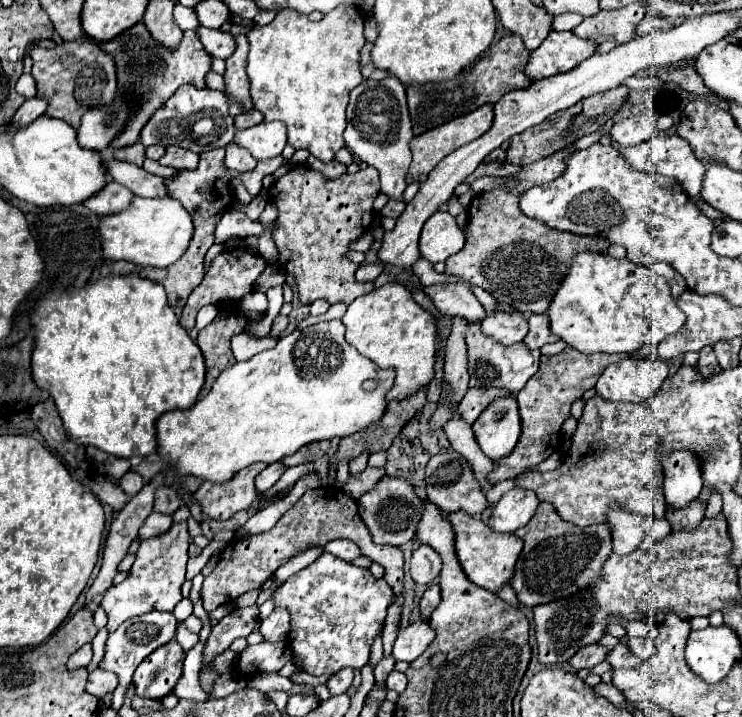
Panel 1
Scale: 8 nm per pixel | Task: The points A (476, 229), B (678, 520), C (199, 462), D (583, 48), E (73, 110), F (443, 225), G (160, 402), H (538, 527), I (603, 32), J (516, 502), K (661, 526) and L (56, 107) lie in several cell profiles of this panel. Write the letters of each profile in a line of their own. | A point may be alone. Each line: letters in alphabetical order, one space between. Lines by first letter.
A
B
C
D
E L
F
G
H
I
J
K

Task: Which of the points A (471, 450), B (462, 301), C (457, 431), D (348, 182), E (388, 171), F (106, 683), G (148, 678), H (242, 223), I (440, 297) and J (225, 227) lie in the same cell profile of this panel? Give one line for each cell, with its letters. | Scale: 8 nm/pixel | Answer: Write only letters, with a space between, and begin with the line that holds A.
A C
B I
D
E
F
G
H J

